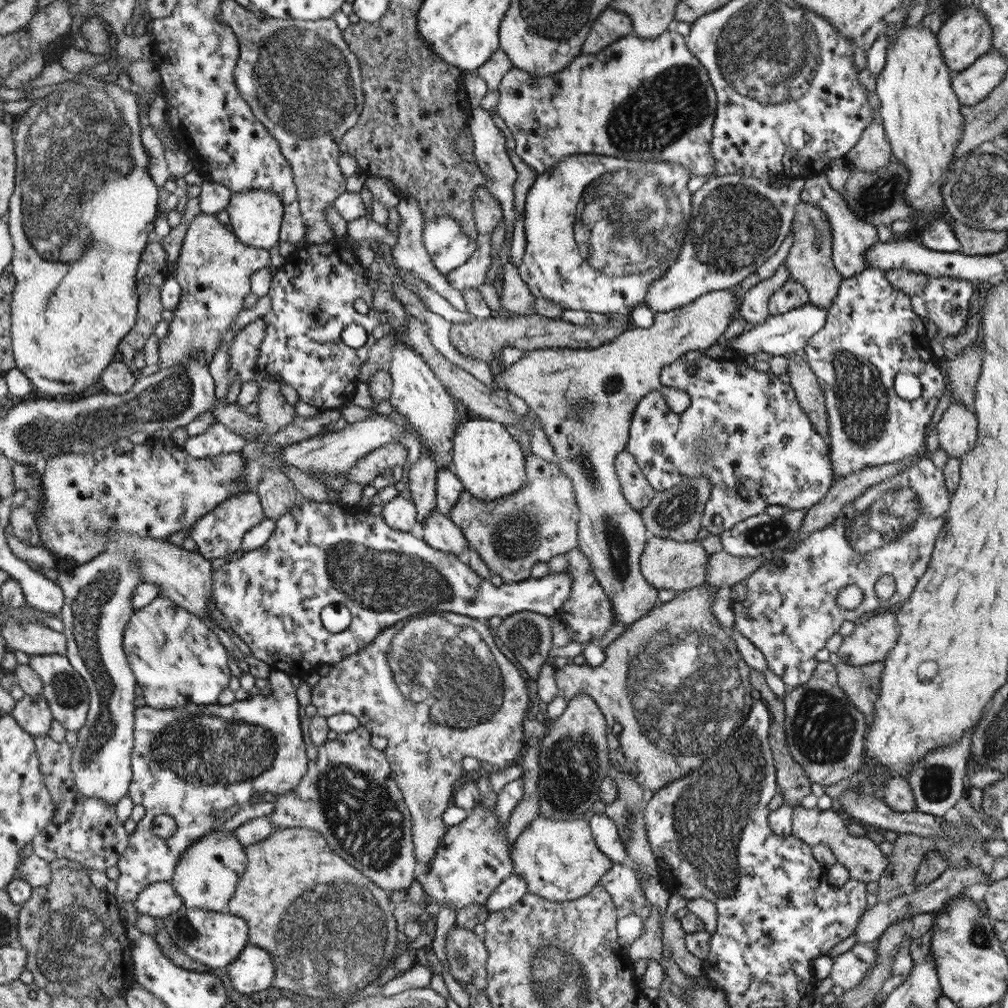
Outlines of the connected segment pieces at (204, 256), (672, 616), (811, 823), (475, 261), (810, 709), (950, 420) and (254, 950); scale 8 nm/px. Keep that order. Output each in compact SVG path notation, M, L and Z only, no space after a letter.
M200 213L193 220L187 223L187 231L181 245L180 254L177 258L177 269L175 279L182 287L182 298L180 304L173 311L174 317L170 322L168 336L159 342L160 369L172 368L178 364L186 364L187 360L195 354L203 354L207 367L212 361L218 341L228 329L232 321L238 316L243 309L242 302L244 297L251 292L252 273L260 268L268 267L270 264L270 251L268 249L259 249L248 246L228 232L214 215Z
M705 584L691 588L688 591L682 591L673 600L661 604L661 606L654 608L648 614L633 622L618 638L604 648L604 664L602 666L590 666L590 664L583 661L575 660L573 663L568 663L564 667L555 669L555 679L560 697L568 701L576 694L584 692L598 704L602 714L605 716L606 726L608 726L606 740L608 740L609 746L610 766L620 770L620 772L626 772L628 776L632 776L640 784L640 788L644 788L644 793L648 794L648 799L658 792L660 788L668 786L672 780L678 780L680 776L686 776L688 772L695 773L701 765L711 762L712 757L723 747L729 736L743 724L756 698L755 691L750 684L750 671L752 668L742 658L734 640L727 634L725 628L711 612L711 606L715 603L717 595L716 590L712 592L709 590L709 586L705 586Z
M798 805L794 807L791 824L791 835L796 836L811 848L818 844L830 847L836 860L850 871L850 878L868 884L878 881L886 871L888 857L884 855L884 852L870 838L848 834L847 826L844 825L840 814L835 812L835 808L808 809Z
M492 233L478 234L477 240L478 250L472 252L470 260L445 274L448 284L458 292L462 293L470 288L478 289L488 282L486 273L491 266Z
M819 662L816 670L808 682L796 688L789 688L784 696L786 743L790 749L792 759L802 766L810 782L822 784L825 788L836 784L840 780L854 776L863 766L865 732L860 710L838 684L836 668L831 663Z
M951 402L937 424L939 446L948 458L963 458L976 447L978 419L971 408L963 402Z
M249 945L234 963L226 967L226 973L228 982L232 982L238 992L250 994L266 990L278 972L275 961L266 950Z

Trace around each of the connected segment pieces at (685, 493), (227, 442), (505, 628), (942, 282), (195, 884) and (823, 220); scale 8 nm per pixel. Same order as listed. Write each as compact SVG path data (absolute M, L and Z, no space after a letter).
M688 476L670 490L657 492L652 502L642 509L641 516L649 535L669 538L678 542L696 541L703 528L701 518L705 504L710 498L712 483L705 476Z
M215 419L214 424L204 433L188 437L182 447L184 452L188 452L192 458L199 459L238 452L245 444L244 437L236 435L226 425Z
M518 612L507 616L495 631L530 680L538 680L539 672L554 647L551 628L548 616Z
M946 275L926 281L923 300L928 318L938 327L936 337L955 337L966 328L973 285L970 281Z
M212 832L184 852L177 862L170 884L183 897L183 905L188 908L229 912L231 899L238 890L239 881L246 872L248 862L246 847L237 840L234 832Z
M802 199L796 203L795 210L791 224L794 240L788 256L785 258L786 268L792 276L792 280L796 280L808 290L809 302L812 305L829 309L838 295L840 283L844 279L833 263L830 221L818 205L806 203Z

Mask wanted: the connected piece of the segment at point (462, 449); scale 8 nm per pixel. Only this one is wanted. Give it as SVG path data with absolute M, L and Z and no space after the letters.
M469 416L454 435L452 470L474 498L492 502L518 492L527 480L525 456L514 433L502 423Z

